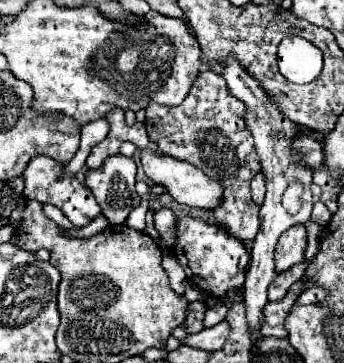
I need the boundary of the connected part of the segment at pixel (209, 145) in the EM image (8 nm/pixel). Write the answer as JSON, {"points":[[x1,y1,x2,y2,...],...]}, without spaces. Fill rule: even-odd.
{"points":[[209,69,201,71,183,101,177,107,165,107,159,103,149,103,147,107,147,135,163,153,177,159,185,159,199,167,213,181,223,185,223,197,219,207,207,209,213,221,231,237,251,243,259,231,259,207,251,199,249,183,259,173,259,157,255,153,253,137,243,123,245,107,239,99,227,93,225,79]]}

